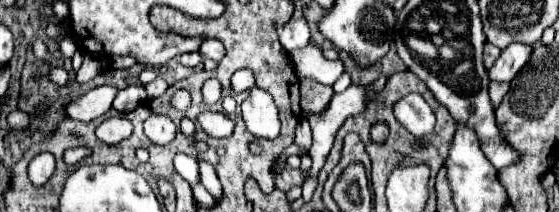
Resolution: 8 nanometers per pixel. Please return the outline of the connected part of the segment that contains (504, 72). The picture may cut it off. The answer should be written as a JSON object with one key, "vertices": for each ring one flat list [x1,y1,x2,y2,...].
{"vertices":[[510,44,502,50,500,58,494,62,494,66,488,70,490,82,510,82,518,70,528,62,532,54,532,46,526,44]]}

